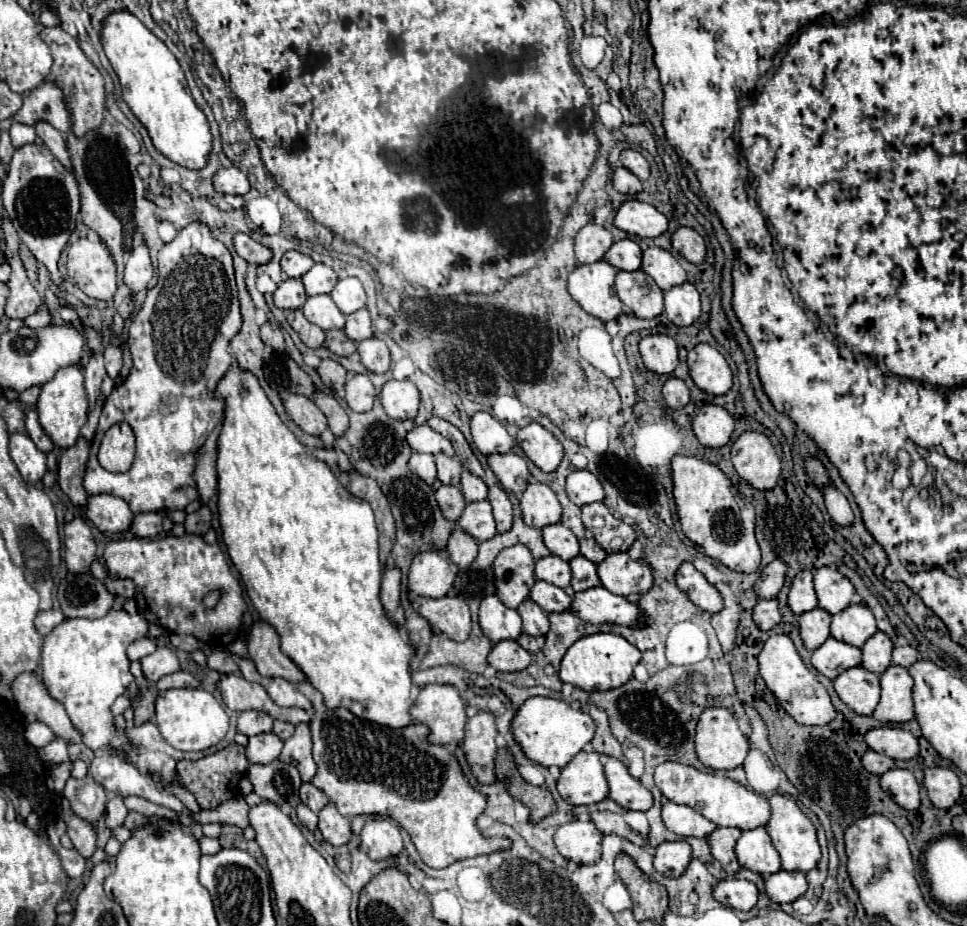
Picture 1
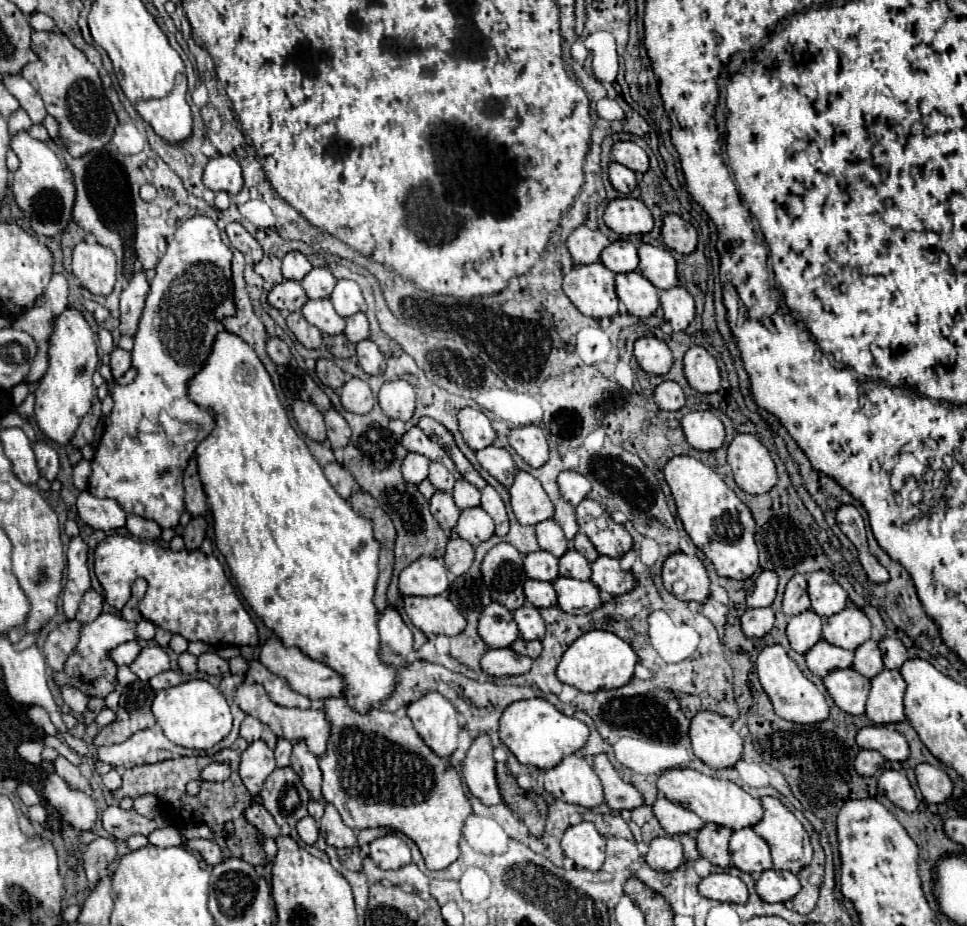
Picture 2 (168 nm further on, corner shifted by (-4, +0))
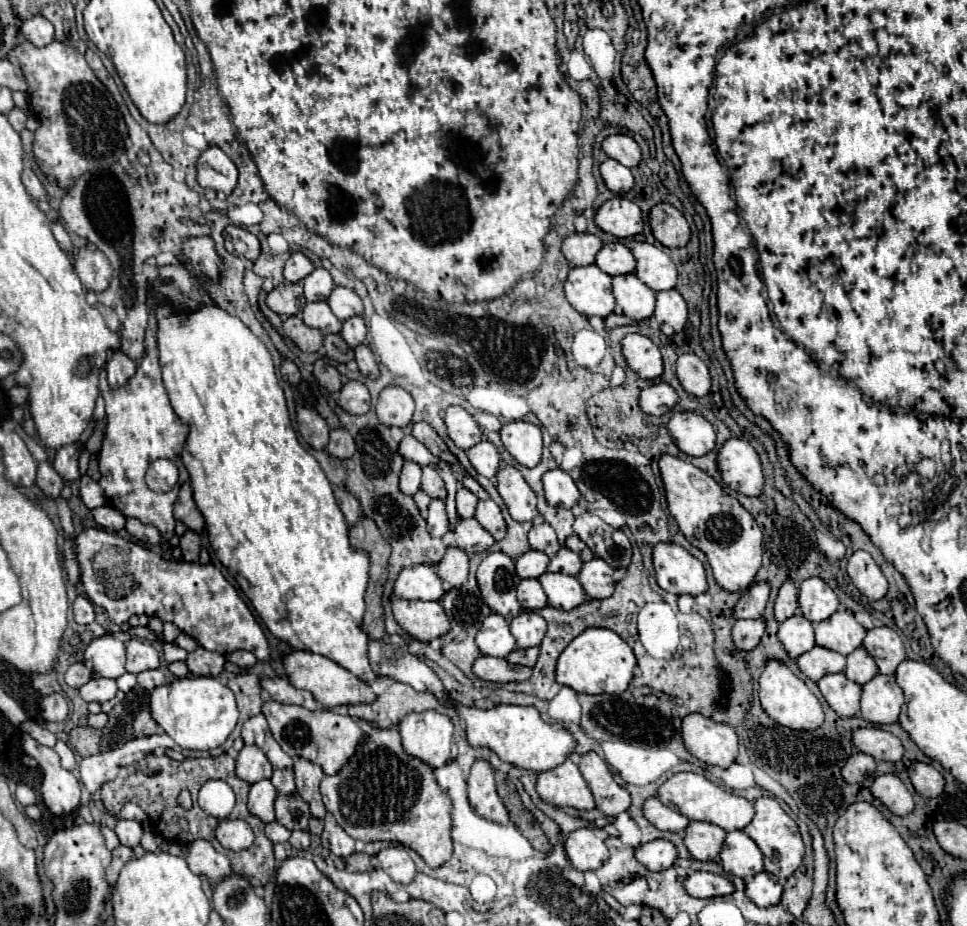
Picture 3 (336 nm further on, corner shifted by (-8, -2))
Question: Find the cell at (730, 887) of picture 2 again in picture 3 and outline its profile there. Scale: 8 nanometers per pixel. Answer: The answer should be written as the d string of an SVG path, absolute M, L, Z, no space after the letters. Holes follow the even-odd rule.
M692 872L688 874L684 886L694 898L716 898L734 892L734 886L728 882L728 878L712 872Z

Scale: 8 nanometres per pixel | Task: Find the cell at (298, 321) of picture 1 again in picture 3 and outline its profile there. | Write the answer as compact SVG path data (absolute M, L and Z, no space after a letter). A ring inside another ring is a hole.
M290 316L284 320L284 334L302 350L302 352L316 352L324 338L318 330L308 328L300 316Z

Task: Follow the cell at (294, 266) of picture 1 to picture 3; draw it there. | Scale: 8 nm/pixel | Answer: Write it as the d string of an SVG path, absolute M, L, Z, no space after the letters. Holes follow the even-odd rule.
M294 252L294 254L290 254L290 258L284 264L284 280L286 282L300 282L312 270L314 270L312 262L302 252Z

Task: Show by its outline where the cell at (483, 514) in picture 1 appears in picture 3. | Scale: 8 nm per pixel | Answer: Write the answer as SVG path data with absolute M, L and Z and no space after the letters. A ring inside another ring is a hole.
M474 518L460 520L454 530L454 536L456 536L456 546L460 550L466 550L468 556L484 552L494 544L494 538Z

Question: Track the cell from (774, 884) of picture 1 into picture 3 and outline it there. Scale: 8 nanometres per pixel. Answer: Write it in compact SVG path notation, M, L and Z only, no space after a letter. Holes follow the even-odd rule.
M760 872L752 880L746 882L746 896L756 906L774 906L780 902L784 886L772 874Z

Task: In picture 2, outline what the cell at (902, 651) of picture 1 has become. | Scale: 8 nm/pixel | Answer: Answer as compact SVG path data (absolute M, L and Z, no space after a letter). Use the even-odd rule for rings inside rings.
M884 638L880 642L880 648L884 652L884 666L886 668L902 668L902 664L908 660L908 650L898 638Z

